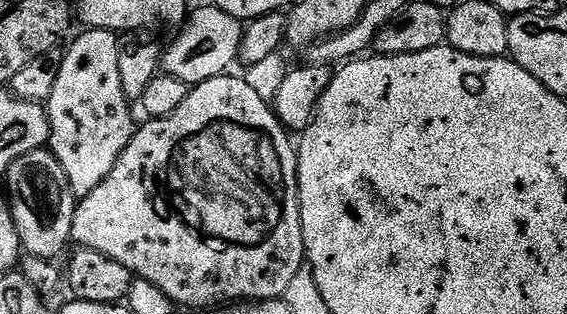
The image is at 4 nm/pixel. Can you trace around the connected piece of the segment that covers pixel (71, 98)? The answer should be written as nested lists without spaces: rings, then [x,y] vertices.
[[[89,28],[81,32],[70,47],[65,47],[56,88],[52,88],[52,96],[45,103],[50,121],[48,149],[64,168],[75,199],[88,196],[112,172],[136,129],[130,115],[131,99],[124,92],[124,84],[120,84],[119,35],[112,30]]]

